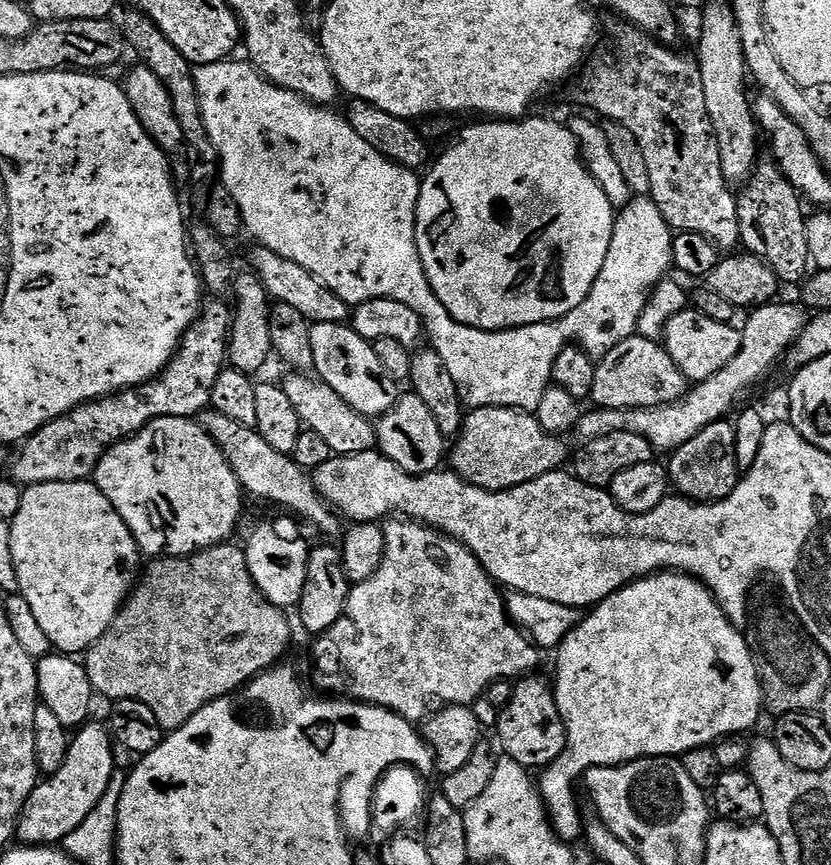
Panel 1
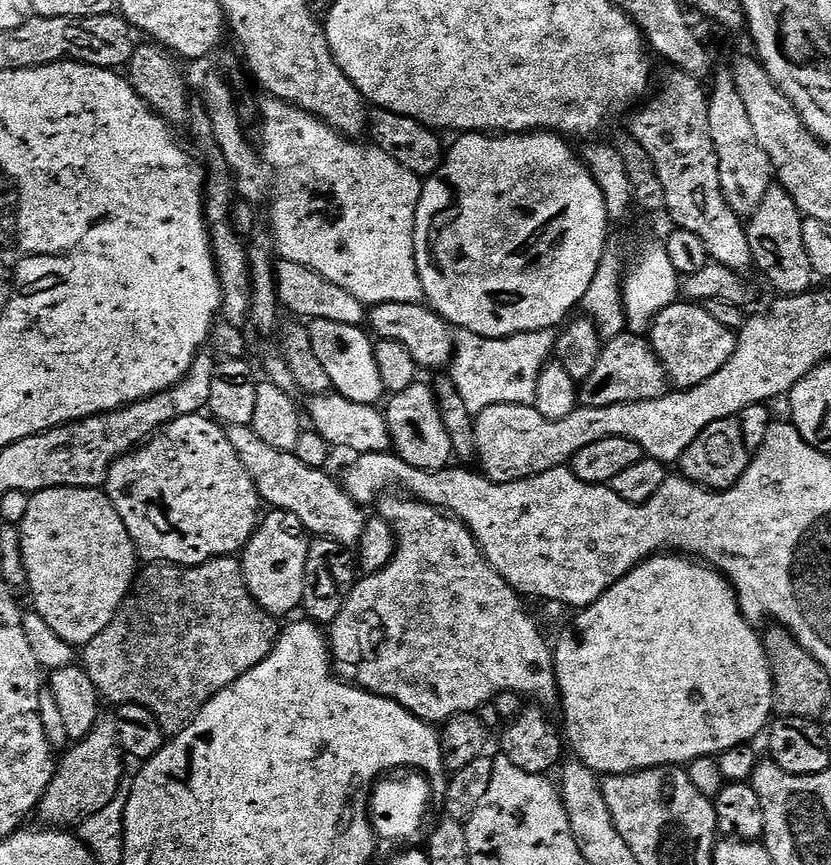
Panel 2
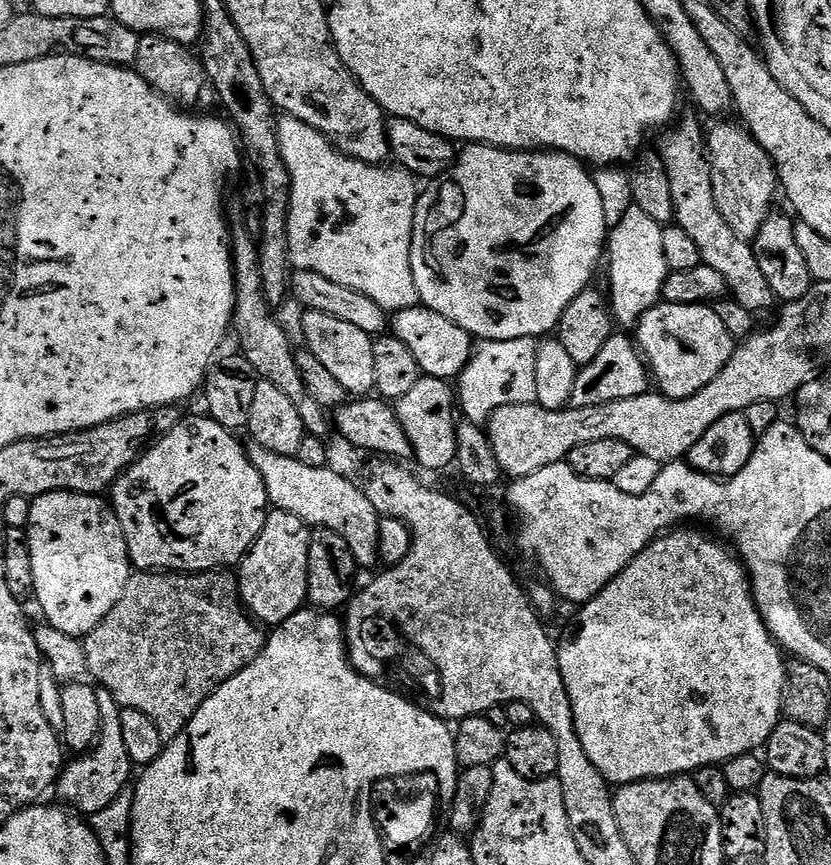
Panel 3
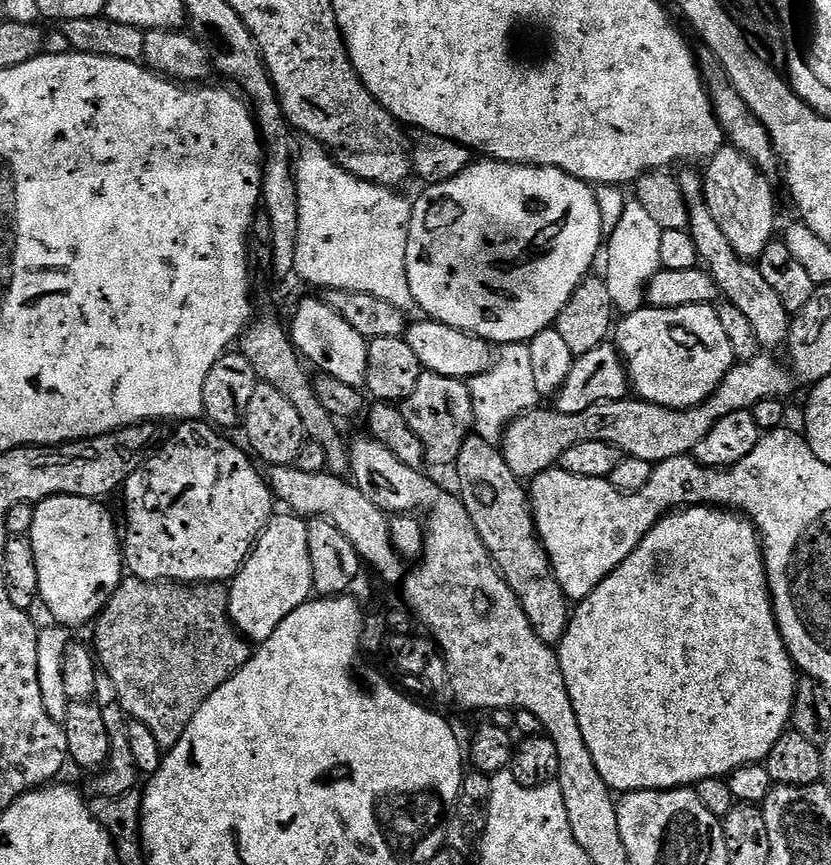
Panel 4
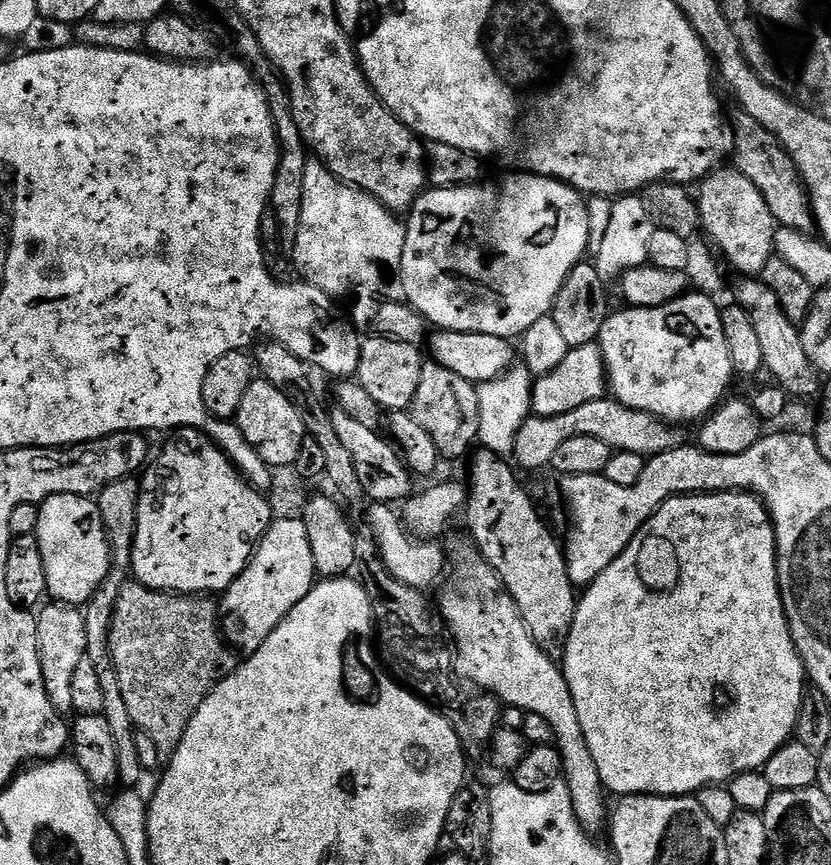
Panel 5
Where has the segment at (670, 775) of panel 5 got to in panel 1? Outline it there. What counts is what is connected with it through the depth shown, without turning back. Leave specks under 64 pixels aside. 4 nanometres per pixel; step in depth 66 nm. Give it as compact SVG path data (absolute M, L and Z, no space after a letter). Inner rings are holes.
M658 572L650 576L643 576L641 580L635 580L622 590L610 594L595 605L581 619L570 634L560 643L556 656L556 680L554 679L554 691L556 705L560 711L562 722L566 726L568 735L568 751L562 753L554 763L543 769L538 776L540 797L544 800L544 806L548 810L548 819L557 836L565 842L580 840L584 835L586 816L580 813L580 804L576 801L576 784L581 783L585 772L590 768L602 766L614 766L634 762L638 758L647 756L675 756L683 757L685 752L692 752L695 748L706 748L715 745L716 741L723 740L725 736L738 736L748 734L748 731L760 720L760 711L765 711L764 688L760 684L760 670L756 666L756 658L752 654L750 640L744 636L739 627L731 624L722 610L722 606L712 596L712 592L694 576L685 576L682 572Z

